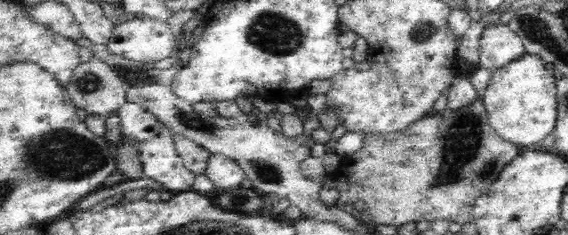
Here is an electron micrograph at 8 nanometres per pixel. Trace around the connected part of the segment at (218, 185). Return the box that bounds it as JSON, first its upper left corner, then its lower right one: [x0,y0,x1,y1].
[206,154,246,194]

